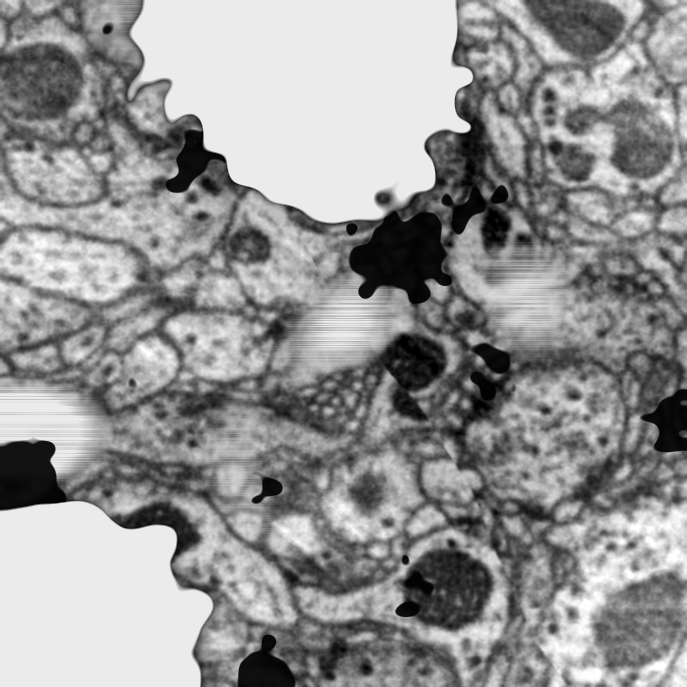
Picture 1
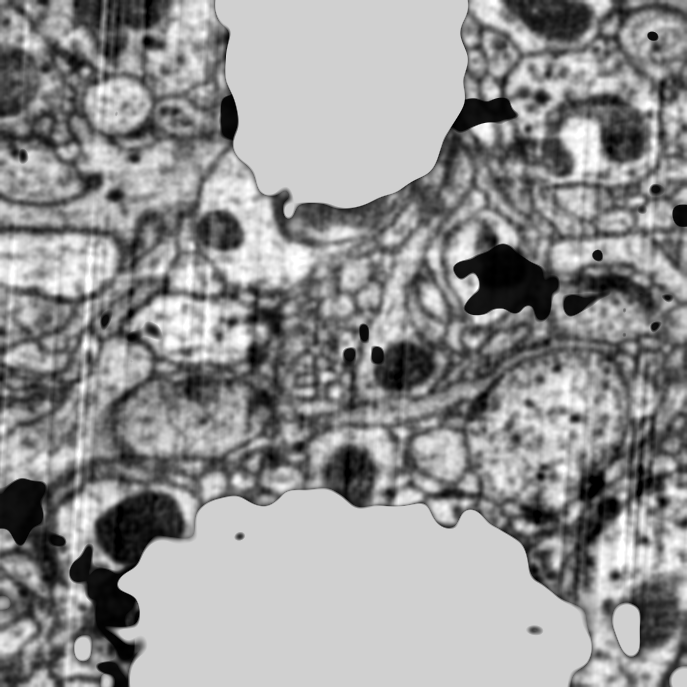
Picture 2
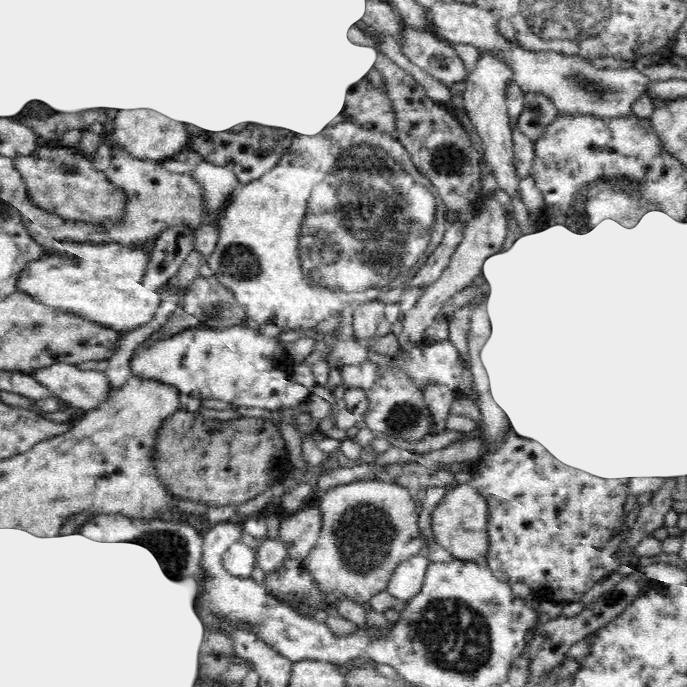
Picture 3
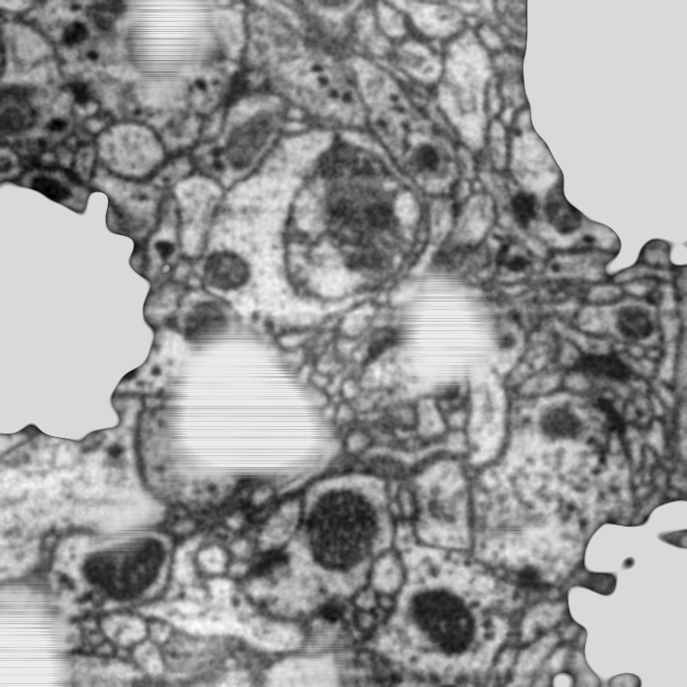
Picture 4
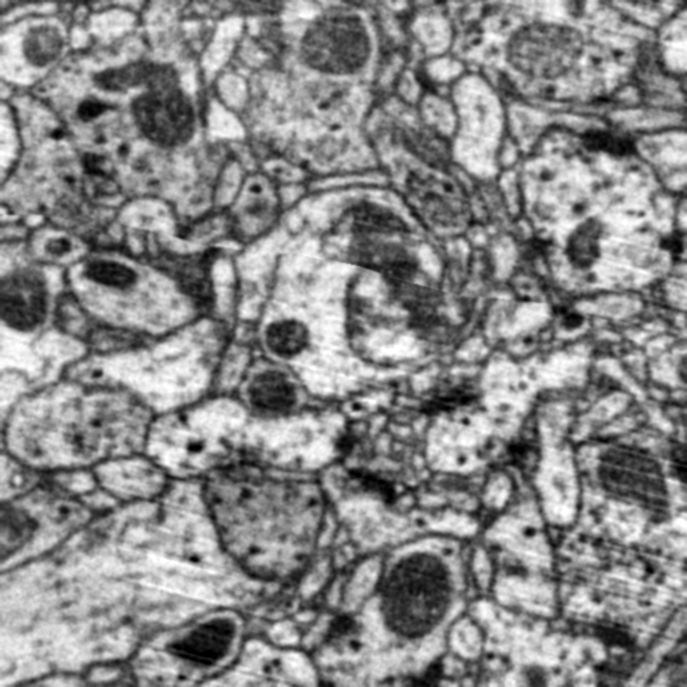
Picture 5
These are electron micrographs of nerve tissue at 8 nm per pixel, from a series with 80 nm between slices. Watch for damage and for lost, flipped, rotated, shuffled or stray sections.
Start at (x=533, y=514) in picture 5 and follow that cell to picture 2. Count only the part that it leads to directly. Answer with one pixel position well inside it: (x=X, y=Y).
(x=444, y=453)

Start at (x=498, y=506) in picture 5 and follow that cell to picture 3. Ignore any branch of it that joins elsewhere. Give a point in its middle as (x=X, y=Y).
(x=437, y=399)

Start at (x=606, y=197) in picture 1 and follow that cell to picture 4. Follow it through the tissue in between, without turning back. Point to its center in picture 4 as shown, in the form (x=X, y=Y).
(x=575, y=266)

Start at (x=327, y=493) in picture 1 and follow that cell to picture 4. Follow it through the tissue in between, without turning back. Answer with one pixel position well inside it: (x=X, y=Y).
(x=346, y=525)

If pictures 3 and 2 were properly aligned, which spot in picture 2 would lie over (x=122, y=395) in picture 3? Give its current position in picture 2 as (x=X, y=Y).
(x=95, y=367)

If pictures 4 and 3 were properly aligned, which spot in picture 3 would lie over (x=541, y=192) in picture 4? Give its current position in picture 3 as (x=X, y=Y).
(x=560, y=202)

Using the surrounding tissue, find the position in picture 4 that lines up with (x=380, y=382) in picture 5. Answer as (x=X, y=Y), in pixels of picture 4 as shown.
(x=318, y=319)

